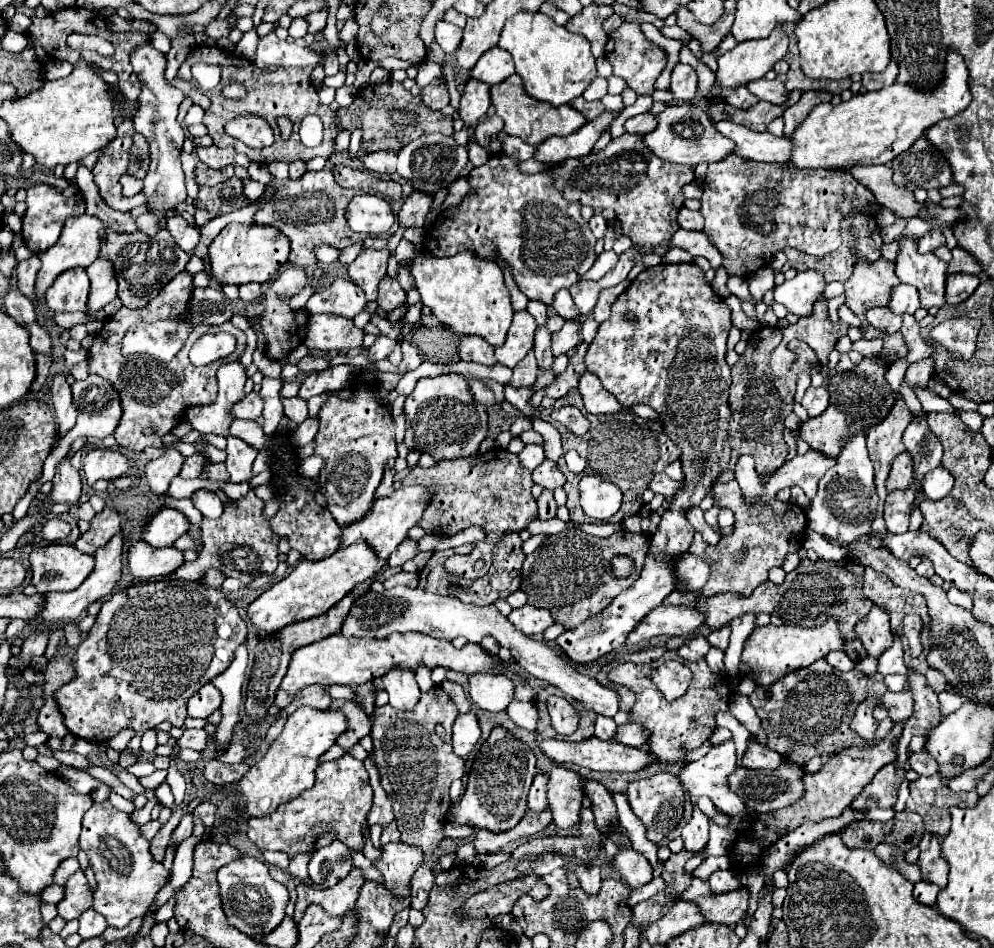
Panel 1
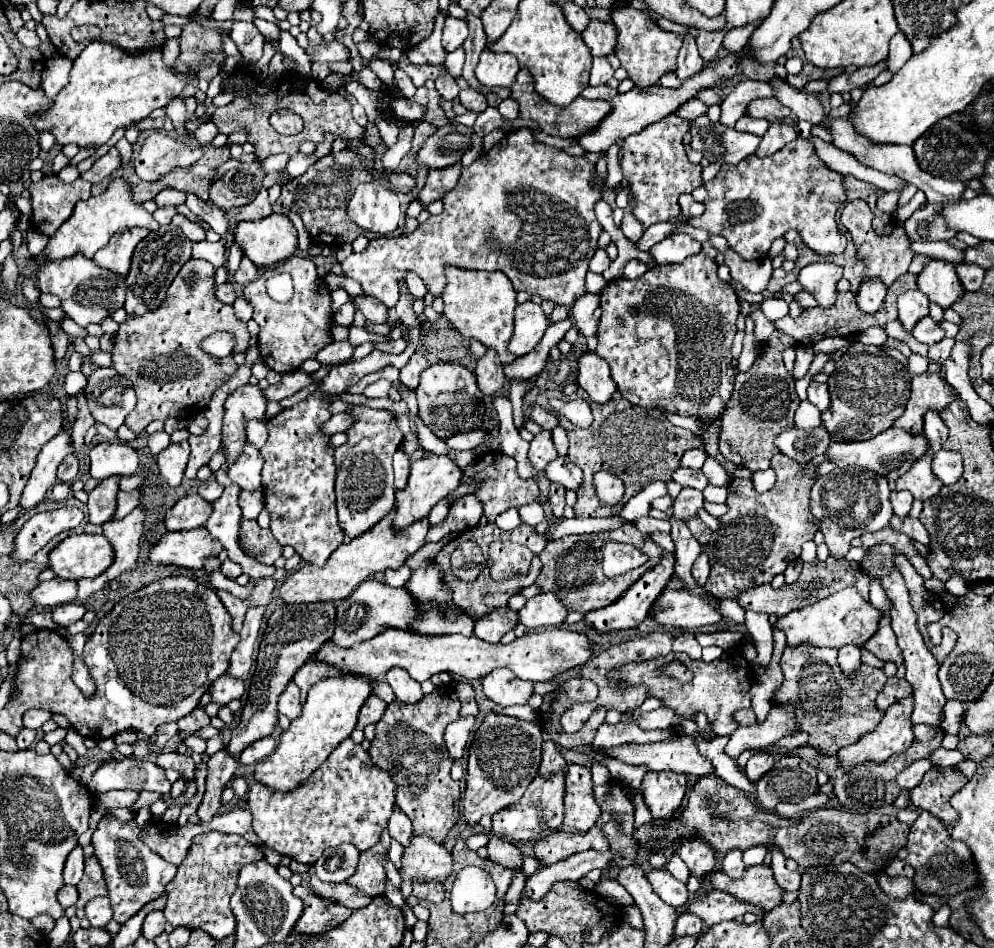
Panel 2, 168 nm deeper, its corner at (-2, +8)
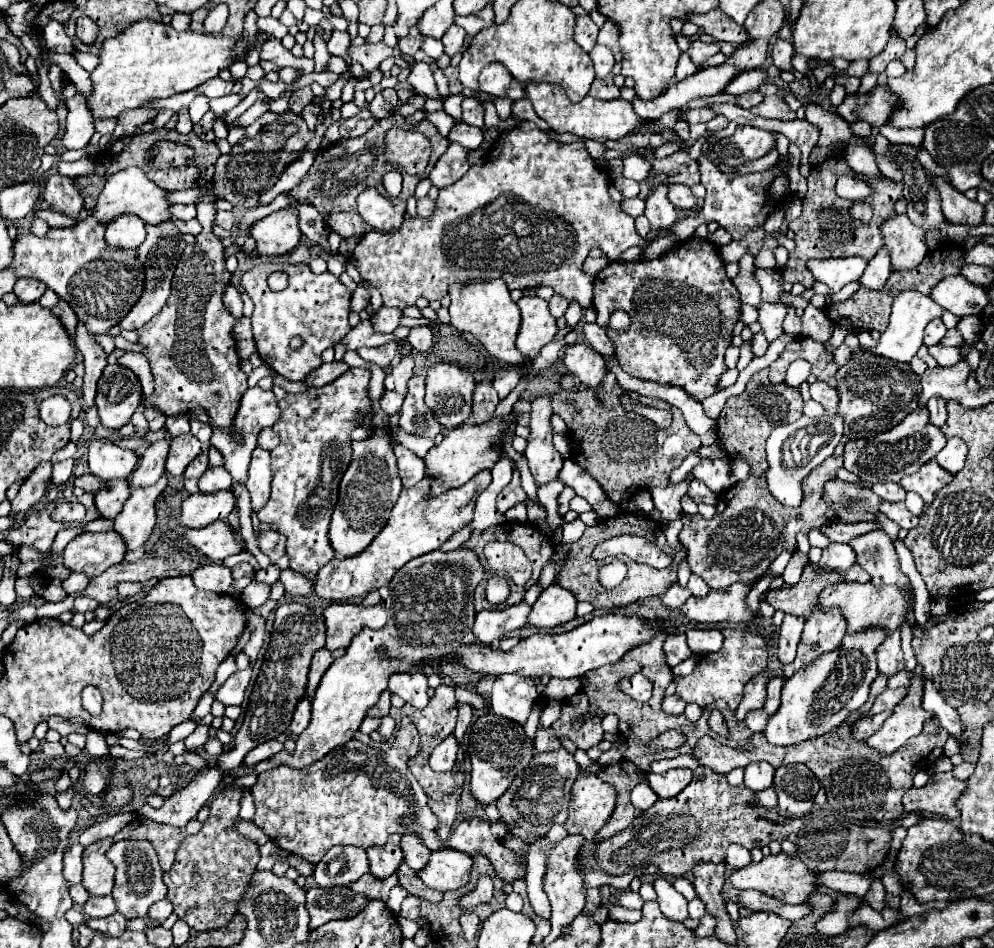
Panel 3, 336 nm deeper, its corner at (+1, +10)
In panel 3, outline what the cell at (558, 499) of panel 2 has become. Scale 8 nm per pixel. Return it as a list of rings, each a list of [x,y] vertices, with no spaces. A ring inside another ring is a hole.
[[[564,488],[564,492],[560,494],[560,498],[558,498],[558,512],[564,516],[568,510],[570,510],[570,500],[576,496],[576,492],[572,490],[572,488]]]

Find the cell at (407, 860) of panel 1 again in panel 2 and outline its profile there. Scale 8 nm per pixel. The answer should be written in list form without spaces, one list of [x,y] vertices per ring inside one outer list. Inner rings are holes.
[[[411,836],[409,846],[403,848],[401,854],[401,896],[405,900],[403,904],[403,916],[405,916],[405,924],[407,928],[413,928],[415,924],[415,916],[411,912],[411,908],[407,906],[407,898],[411,896],[411,886],[415,882],[443,882],[449,874],[451,874],[451,852],[445,850],[445,846],[433,842],[427,836]]]

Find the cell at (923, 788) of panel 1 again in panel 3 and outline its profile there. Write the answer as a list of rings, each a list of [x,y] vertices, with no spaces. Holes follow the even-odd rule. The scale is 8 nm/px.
[[[948,772],[948,774],[940,774],[940,782],[928,782],[922,788],[912,786],[902,796],[902,806],[904,812],[924,810],[958,822],[960,810],[956,808],[956,800],[960,798],[960,792],[964,792],[964,782],[956,780]]]

